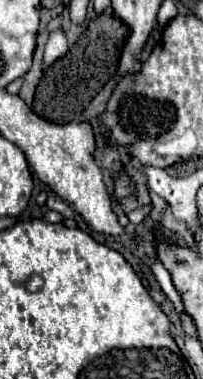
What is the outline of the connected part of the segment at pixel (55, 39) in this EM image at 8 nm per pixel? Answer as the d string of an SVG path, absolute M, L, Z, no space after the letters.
M53 30L49 34L49 40L45 44L45 66L51 66L51 62L55 62L55 58L61 58L63 54L67 54L69 44L67 44L67 36L63 30Z

